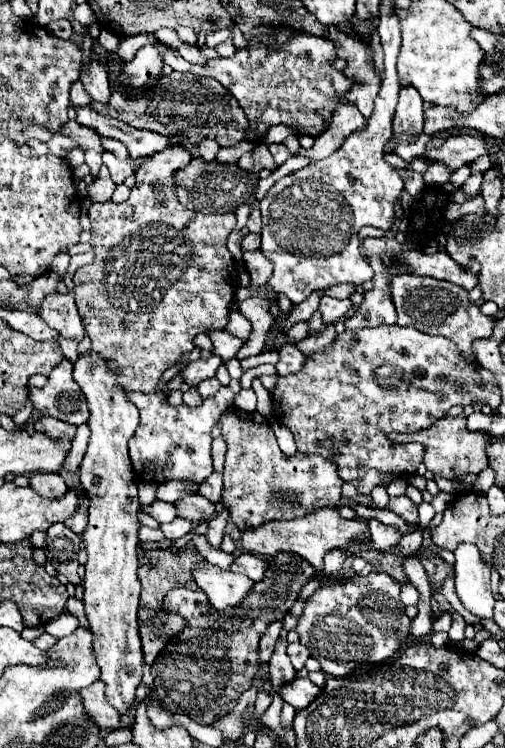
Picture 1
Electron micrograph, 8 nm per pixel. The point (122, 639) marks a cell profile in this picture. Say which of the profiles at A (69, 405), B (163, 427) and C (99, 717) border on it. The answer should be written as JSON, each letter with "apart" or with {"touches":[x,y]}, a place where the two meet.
{"A":{"touches":[80,390]},"B":{"touches":[132,435]},"C":{"touches":[106,699]}}

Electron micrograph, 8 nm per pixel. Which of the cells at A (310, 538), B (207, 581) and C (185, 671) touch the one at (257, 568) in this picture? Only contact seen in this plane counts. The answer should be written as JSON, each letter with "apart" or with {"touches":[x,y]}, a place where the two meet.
{"A":{"touches":[254,553]},"B":{"touches":[243,574]},"C":{"touches":[265,572]}}

